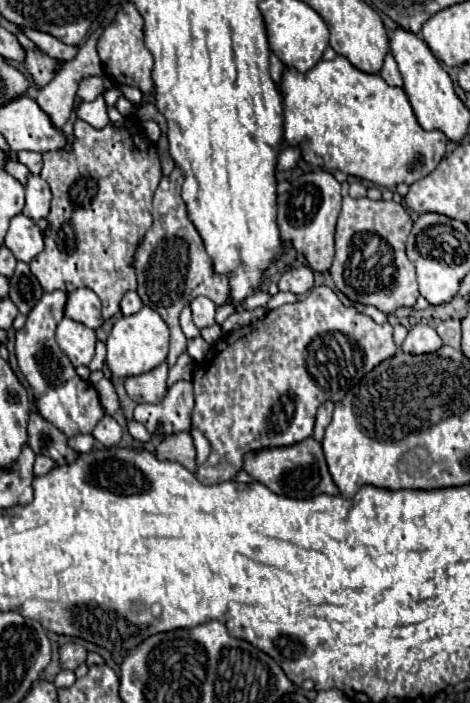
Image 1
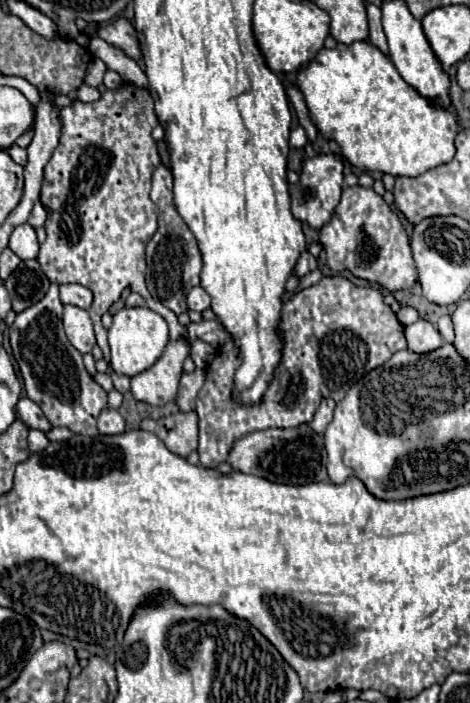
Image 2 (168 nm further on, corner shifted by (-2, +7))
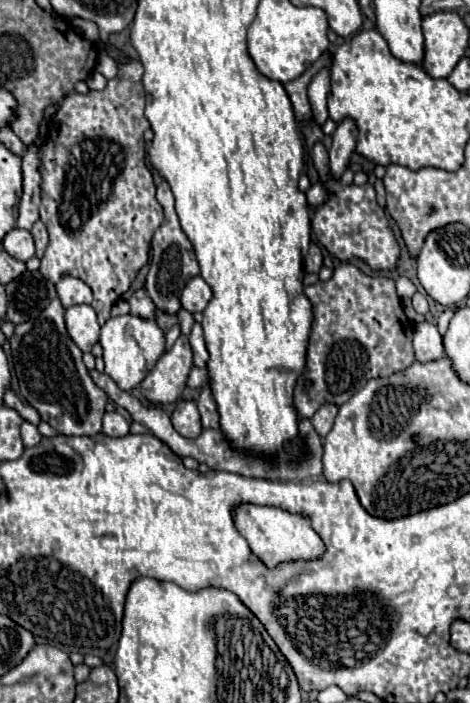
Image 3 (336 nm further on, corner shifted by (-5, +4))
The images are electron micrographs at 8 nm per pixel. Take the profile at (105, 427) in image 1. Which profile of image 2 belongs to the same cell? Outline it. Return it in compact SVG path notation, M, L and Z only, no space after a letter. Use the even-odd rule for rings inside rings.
M105 408L99 414L97 428L99 428L99 434L121 434L121 432L125 432L125 420L117 410Z

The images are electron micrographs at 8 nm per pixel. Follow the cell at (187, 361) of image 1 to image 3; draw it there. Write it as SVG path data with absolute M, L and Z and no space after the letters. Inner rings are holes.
M194 367L194 369L190 371L190 375L188 375L188 387L200 389L204 383L206 383L206 371L202 371L202 369Z

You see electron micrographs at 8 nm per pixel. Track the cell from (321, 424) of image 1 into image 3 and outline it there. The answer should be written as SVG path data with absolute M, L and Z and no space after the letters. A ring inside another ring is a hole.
M326 403L326 405L322 405L322 407L314 413L312 425L314 425L314 429L318 431L320 437L326 437L326 435L328 435L330 427L334 425L336 413L338 413L338 407L336 407L334 403Z

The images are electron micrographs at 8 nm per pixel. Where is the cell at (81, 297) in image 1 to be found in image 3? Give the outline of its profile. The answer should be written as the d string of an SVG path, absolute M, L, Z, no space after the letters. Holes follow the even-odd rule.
M62 277L56 283L56 289L58 289L58 297L66 309L72 305L80 305L80 303L86 303L86 305L92 303L90 287L76 277Z

